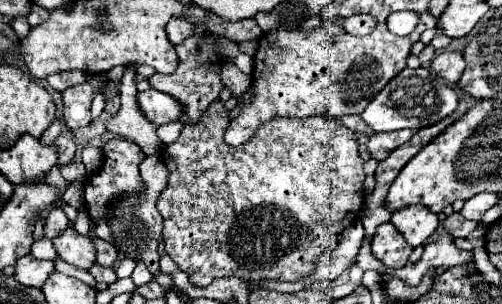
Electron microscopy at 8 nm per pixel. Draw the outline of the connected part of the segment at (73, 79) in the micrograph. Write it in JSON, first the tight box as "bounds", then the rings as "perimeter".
{"bounds":[48,70,86,90],"perimeter":[[[74,70],[74,72],[60,72],[60,74],[54,74],[48,78],[48,84],[54,88],[54,90],[64,90],[64,88],[70,88],[74,84],[82,84],[86,80],[86,72],[80,72],[80,70]]]}

